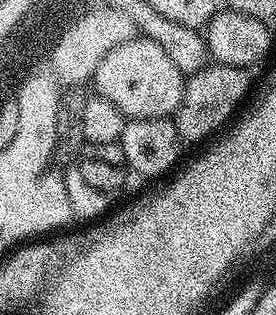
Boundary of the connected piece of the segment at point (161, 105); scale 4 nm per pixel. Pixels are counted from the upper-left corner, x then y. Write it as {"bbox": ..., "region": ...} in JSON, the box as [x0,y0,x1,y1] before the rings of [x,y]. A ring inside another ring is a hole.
{"bbox":[93,38,185,120],"region":[[[146,38],[127,40],[109,50],[93,74],[94,91],[122,110],[132,120],[161,120],[174,117],[183,100],[185,75],[173,64],[162,46]]]}

